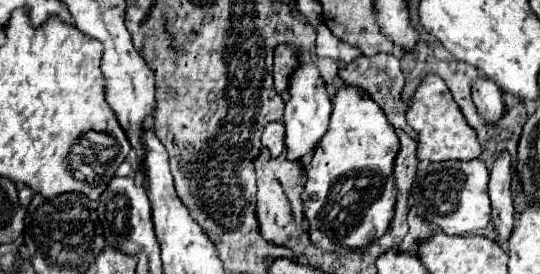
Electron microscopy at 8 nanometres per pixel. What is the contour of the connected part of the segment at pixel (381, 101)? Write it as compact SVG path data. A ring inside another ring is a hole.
M376 54L376 56L360 56L356 58L352 64L348 64L344 70L338 72L338 76L348 84L348 86L356 86L360 90L364 90L388 116L388 120L392 122L394 128L404 128L414 140L416 140L416 132L406 124L406 110L408 104L402 102L402 88L404 88L404 74L400 70L400 62L394 54Z

